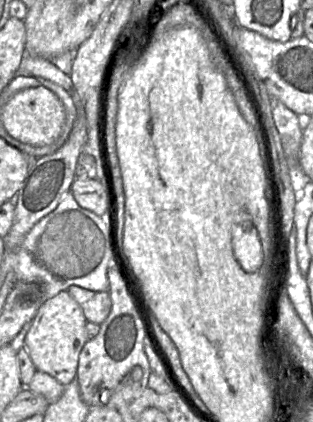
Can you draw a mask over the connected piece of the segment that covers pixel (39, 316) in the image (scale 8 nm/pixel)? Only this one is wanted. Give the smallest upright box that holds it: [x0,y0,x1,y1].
[24,291,88,386]

